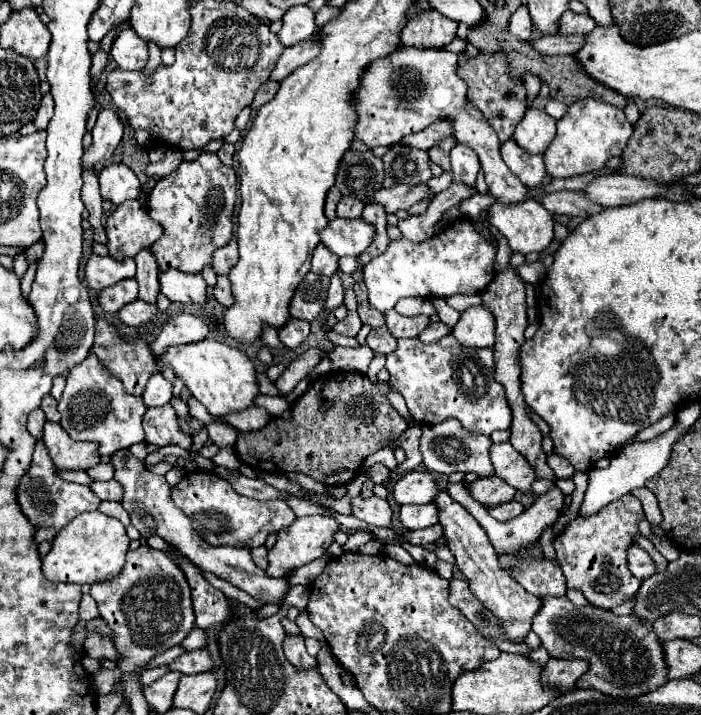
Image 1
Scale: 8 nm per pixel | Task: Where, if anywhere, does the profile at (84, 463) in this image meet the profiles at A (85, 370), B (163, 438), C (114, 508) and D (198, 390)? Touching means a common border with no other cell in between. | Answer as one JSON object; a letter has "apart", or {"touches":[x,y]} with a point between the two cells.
{"A":{"touches":[80,440]},"B":"apart","C":"apart","D":"apart"}

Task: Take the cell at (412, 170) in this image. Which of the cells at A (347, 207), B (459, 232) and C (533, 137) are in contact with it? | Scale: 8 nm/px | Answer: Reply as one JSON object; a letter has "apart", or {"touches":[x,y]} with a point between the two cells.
{"A":"apart","B":"apart","C":"apart"}

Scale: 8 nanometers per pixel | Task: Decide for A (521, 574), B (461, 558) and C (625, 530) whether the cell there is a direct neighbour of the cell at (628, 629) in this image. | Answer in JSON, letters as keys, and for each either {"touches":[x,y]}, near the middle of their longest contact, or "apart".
{"A":{"touches":[552,596]},"B":{"touches":[537,613]},"C":{"touches":[598,607]}}

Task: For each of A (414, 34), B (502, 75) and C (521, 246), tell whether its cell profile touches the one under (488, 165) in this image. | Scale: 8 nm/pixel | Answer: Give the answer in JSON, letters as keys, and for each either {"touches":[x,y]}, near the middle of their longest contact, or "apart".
{"A":{"touches":[420,47]},"B":{"touches":[472,103]},"C":{"touches":[510,203]}}

